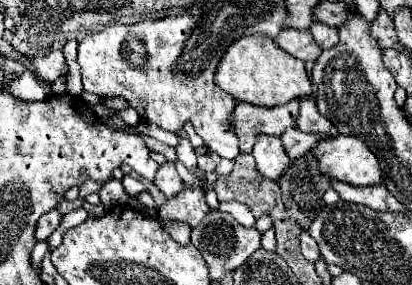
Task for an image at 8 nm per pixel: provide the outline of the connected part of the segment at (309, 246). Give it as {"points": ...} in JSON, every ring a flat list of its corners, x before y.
{"points":[[301,232,301,254,303,254,309,262,317,262,317,260,321,258,319,246,315,244,315,240,313,240,307,232]]}

